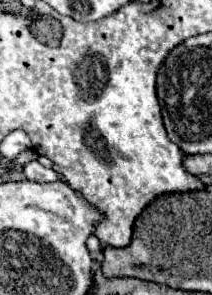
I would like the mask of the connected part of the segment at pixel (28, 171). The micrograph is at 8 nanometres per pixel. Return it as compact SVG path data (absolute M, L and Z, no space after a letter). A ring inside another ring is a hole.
M31 161L23 165L23 175L29 181L37 181L37 183L51 183L57 179L57 173L53 169L45 169L43 165L39 165L39 161Z

